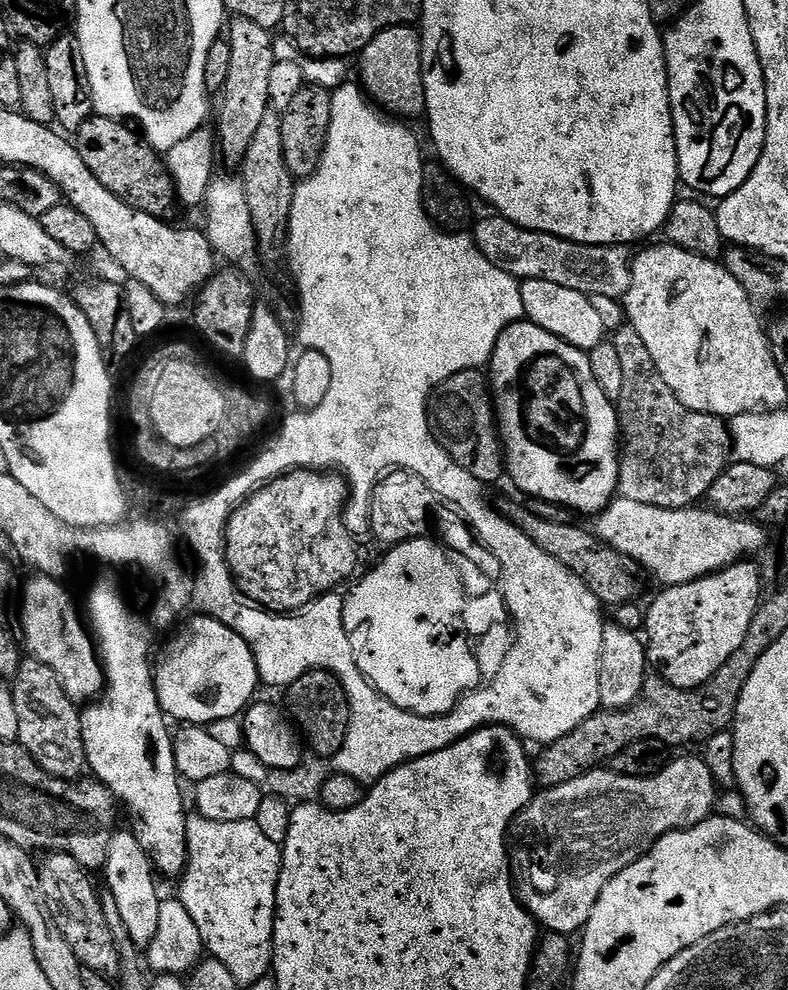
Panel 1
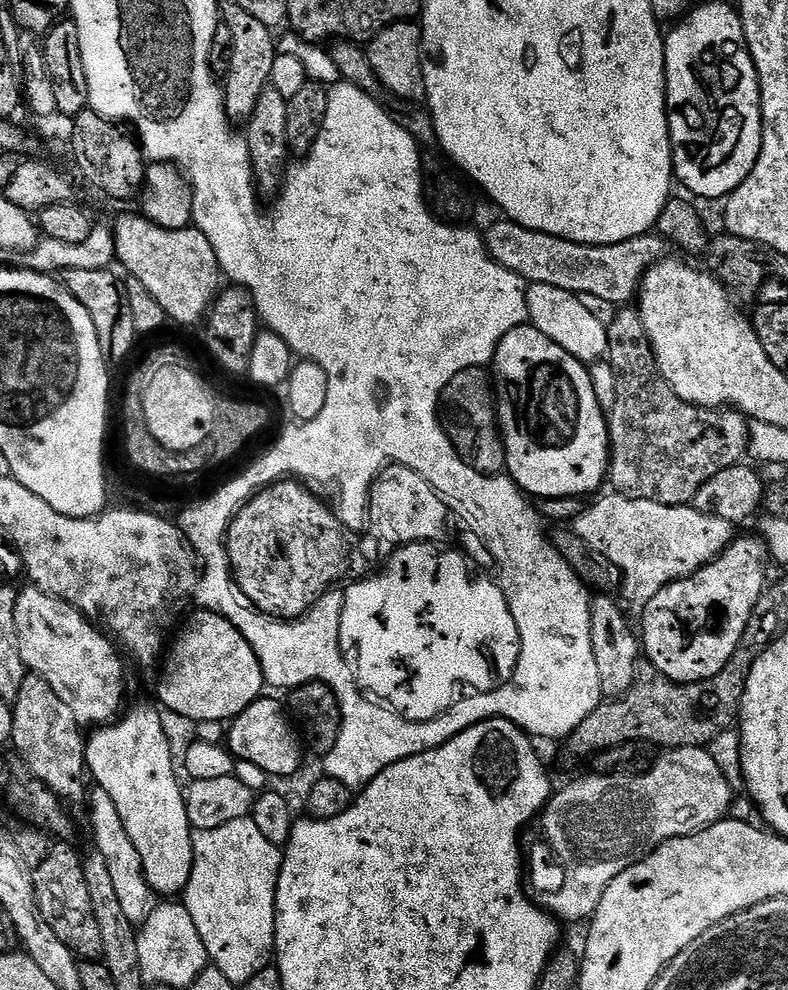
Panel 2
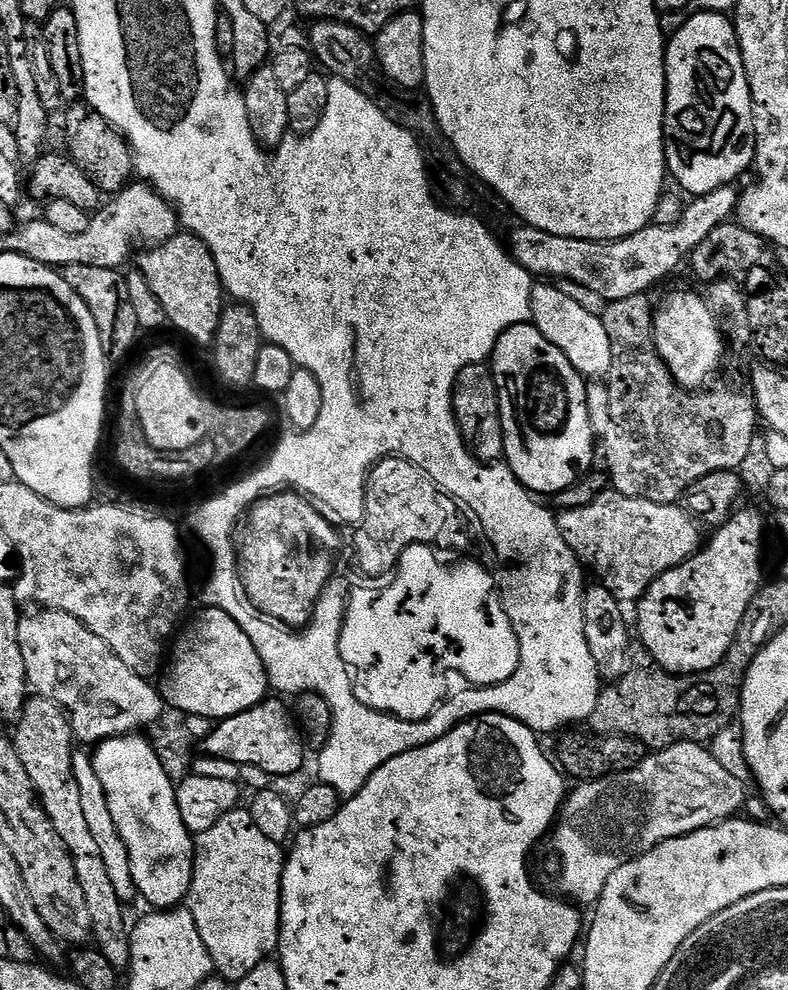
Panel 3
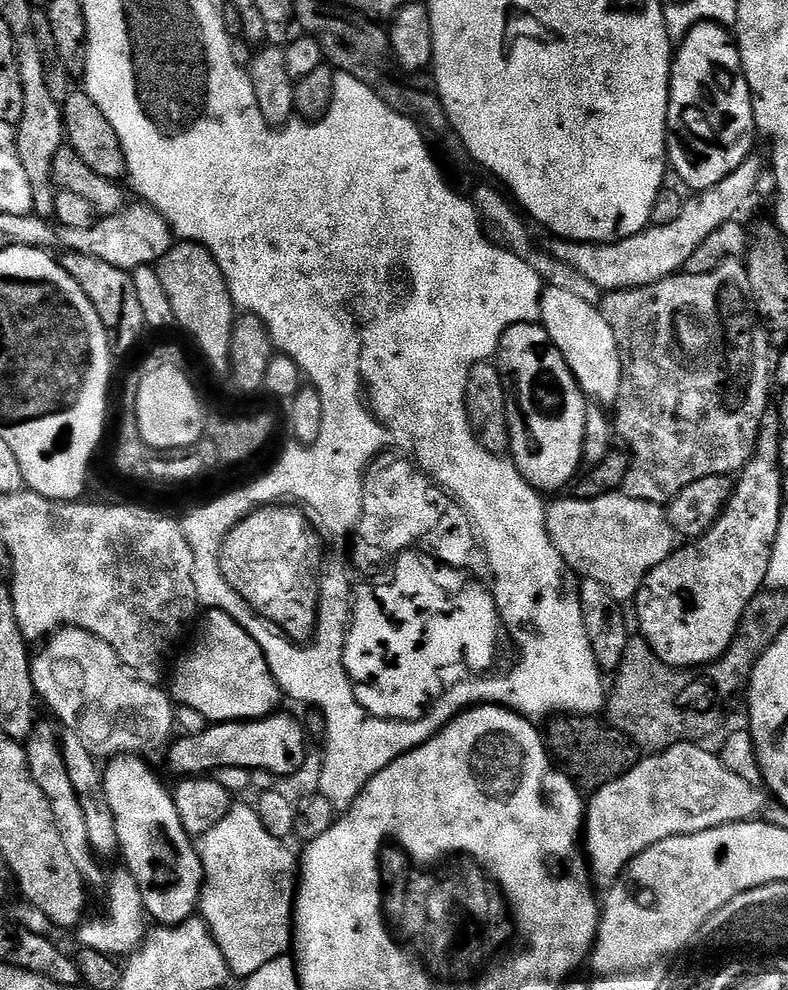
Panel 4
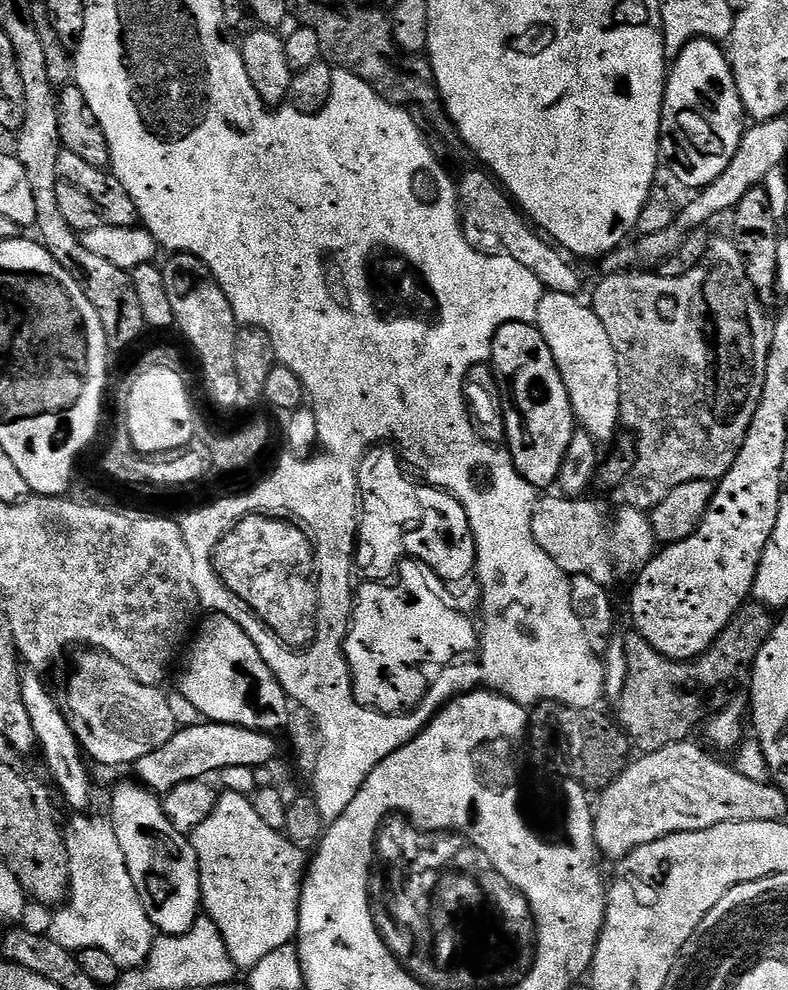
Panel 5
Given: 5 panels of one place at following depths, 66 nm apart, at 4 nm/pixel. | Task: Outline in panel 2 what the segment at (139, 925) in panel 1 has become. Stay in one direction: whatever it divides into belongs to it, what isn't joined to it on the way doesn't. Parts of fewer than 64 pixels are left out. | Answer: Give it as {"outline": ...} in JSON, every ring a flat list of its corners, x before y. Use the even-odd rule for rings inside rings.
{"outline":[[97,787,91,789,90,800,91,796,92,832,96,835,96,844,94,844,95,851,100,852,102,858,106,858,106,867,110,870,115,893,118,894,118,903,122,906,122,914,126,914,126,918,134,926,145,924,150,918,154,907,154,893,152,887,146,882,142,858,138,858,138,850,134,850,134,842,130,842,130,834,126,834,126,826,122,826,122,817,118,815,118,806,114,806,114,798,110,798,110,794,106,794,106,790]]}

